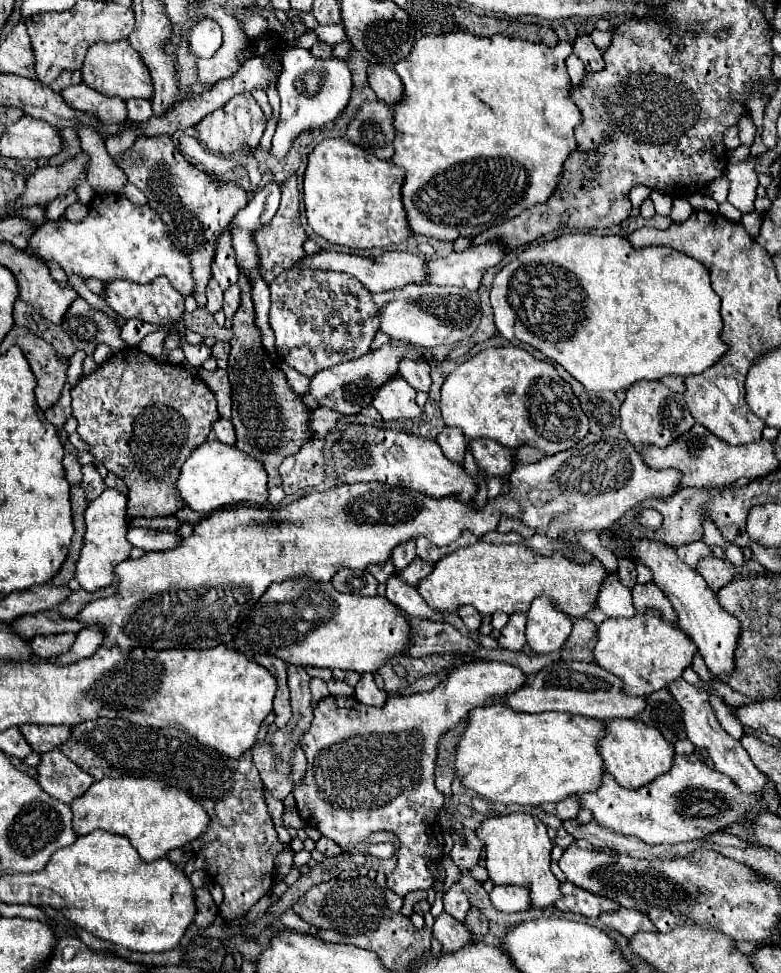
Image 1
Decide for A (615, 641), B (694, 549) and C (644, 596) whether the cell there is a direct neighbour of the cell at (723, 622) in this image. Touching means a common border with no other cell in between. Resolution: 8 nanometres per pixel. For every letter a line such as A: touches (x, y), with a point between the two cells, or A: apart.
A: touches (688, 636)
B: touches (683, 560)
C: touches (667, 598)

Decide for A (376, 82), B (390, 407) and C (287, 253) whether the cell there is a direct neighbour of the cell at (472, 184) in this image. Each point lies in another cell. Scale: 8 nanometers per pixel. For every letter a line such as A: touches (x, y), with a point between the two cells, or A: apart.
A: touches (401, 84)
B: apart
C: apart

